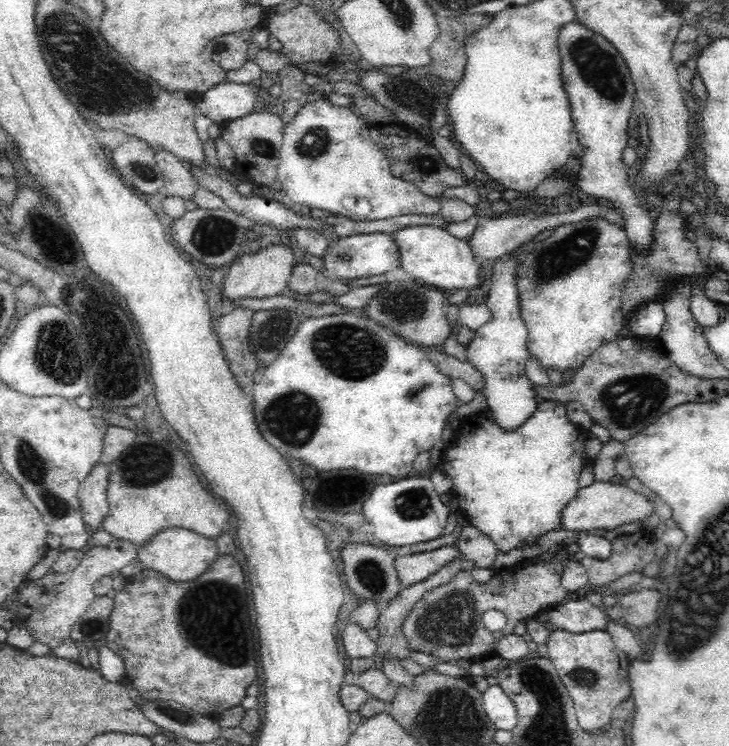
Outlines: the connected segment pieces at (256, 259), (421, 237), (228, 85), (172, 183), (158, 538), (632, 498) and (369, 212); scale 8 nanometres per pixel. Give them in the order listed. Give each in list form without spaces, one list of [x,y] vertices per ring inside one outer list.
[[[286,243],[270,245],[254,254],[244,251],[233,264],[230,264],[228,274],[223,278],[220,288],[222,302],[224,300],[234,302],[245,298],[270,298],[280,294],[288,284],[294,264],[294,256]]]
[[[431,224],[404,226],[390,233],[400,251],[400,266],[422,284],[432,288],[476,288],[482,284],[481,264],[474,260],[470,244]]]
[[[226,81],[204,92],[202,100],[196,104],[195,108],[221,125],[226,121],[254,113],[257,101],[260,100],[254,86]]]
[[[154,149],[154,160],[164,172],[163,187],[168,191],[168,195],[182,196],[185,201],[192,196],[199,187],[198,181],[192,177],[188,166],[184,166],[182,161],[172,152]]]
[[[166,528],[145,542],[137,553],[143,568],[158,572],[174,583],[196,579],[220,557],[215,538],[202,536],[185,528]]]
[[[593,482],[580,488],[576,496],[560,512],[560,526],[557,528],[574,531],[590,531],[596,528],[613,530],[616,526],[634,521],[642,521],[655,512],[655,505],[644,495],[630,489],[627,485],[609,482]]]
[[[320,100],[307,102],[284,126],[277,180],[294,203],[354,221],[406,214],[439,215],[441,204],[437,200],[390,172],[388,159],[370,137],[370,125],[349,107],[339,108]]]

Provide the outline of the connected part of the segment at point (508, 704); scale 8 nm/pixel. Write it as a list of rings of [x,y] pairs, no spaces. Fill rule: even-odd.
[[[490,686],[483,692],[483,705],[497,730],[512,730],[518,724],[517,708],[500,686]]]

